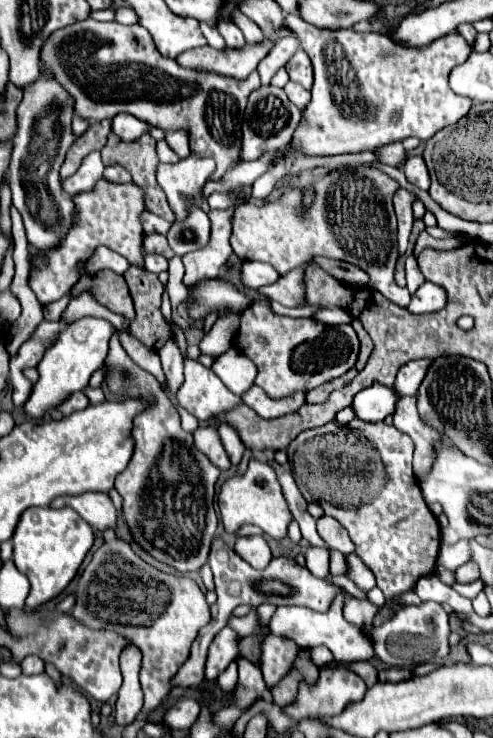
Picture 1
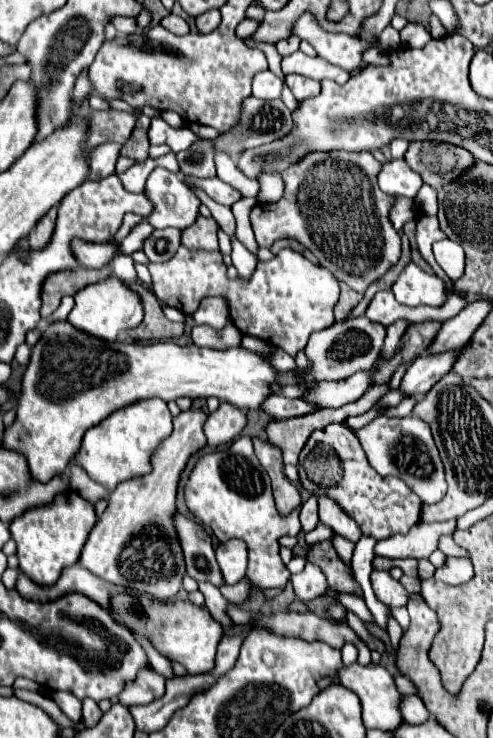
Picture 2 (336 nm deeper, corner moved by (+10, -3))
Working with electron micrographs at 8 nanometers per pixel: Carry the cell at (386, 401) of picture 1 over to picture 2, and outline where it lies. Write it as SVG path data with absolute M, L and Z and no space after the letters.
M457 351L441 353L441 355L421 355L415 363L409 365L399 391L407 397L421 397L425 395L441 375L449 373L453 367L453 359L457 359Z

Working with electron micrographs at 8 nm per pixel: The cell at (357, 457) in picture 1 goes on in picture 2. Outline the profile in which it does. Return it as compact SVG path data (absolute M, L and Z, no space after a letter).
M333 423L323 429L317 429L311 433L309 441L300 452L298 461L299 479L303 489L333 499L361 529L365 537L373 539L385 539L391 533L407 533L417 521L421 513L421 499L399 479L399 477L383 477L379 475L367 461L365 451L357 439L357 435L345 427L343 423Z

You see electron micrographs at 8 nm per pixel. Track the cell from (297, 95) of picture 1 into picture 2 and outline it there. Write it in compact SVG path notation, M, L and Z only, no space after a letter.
M261 71L253 79L253 95L259 99L279 99L283 91L283 79L273 71Z

